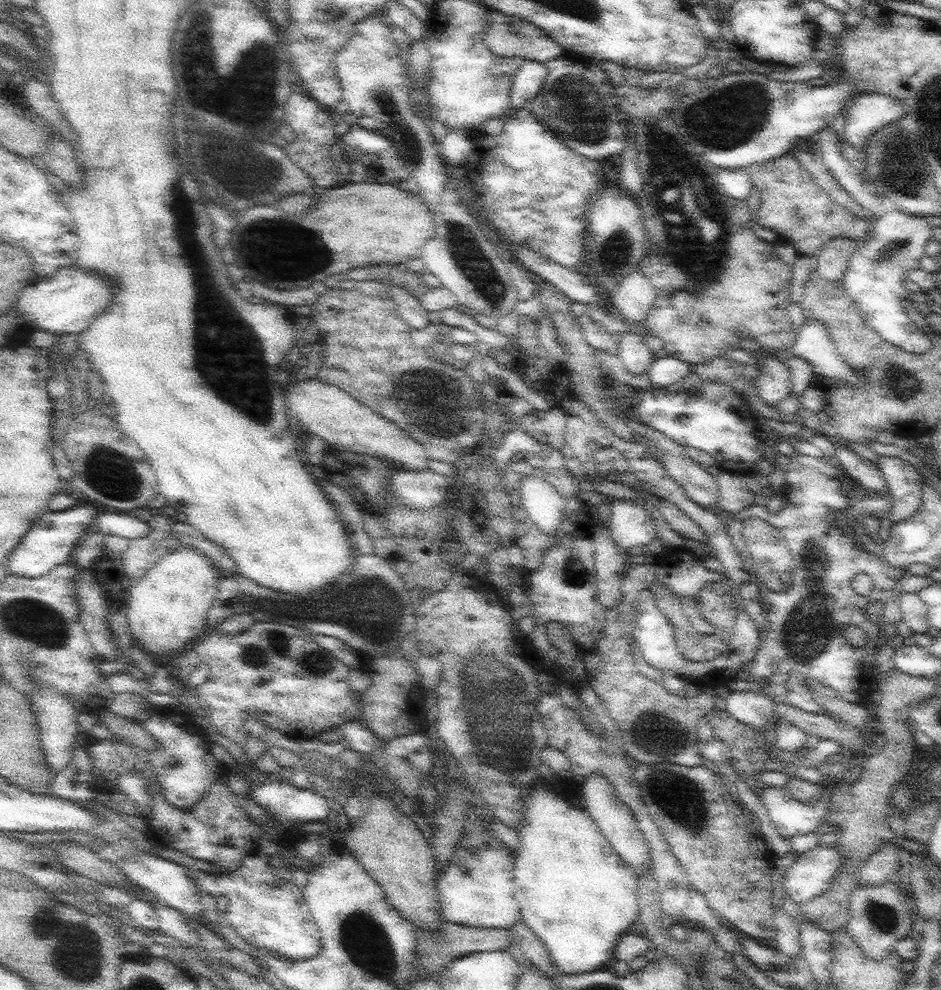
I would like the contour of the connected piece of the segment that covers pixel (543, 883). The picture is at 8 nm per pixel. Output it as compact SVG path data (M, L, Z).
M547 785L531 788L523 800L525 825L517 828L519 847L515 851L515 889L526 926L530 927L549 950L560 972L582 974L594 972L612 960L618 941L639 921L639 884L634 869L612 848L598 823L587 809L572 806L564 796Z

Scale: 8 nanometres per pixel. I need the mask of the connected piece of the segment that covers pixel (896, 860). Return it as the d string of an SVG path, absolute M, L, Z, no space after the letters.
M884 841L861 870L858 885L876 886L891 880L901 867L900 856L896 847Z

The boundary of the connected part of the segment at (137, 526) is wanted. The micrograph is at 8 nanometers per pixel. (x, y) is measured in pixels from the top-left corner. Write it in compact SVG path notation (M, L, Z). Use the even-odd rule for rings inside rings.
M100 514L95 523L96 530L100 530L104 534L117 534L130 540L147 535L150 528L149 522L142 522L130 514Z

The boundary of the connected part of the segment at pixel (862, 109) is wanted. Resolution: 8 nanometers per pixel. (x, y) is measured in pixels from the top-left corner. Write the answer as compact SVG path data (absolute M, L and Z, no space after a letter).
M881 92L862 93L845 109L844 139L855 147L864 148L868 136L904 116L903 100Z

